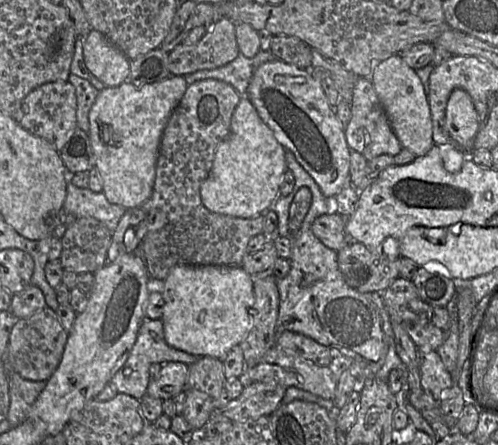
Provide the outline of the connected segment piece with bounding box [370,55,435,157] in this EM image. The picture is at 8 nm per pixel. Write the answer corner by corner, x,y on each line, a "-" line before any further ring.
393,55
376,66
370,80
402,146
413,152
417,157
426,155
435,145
433,124
428,96
416,71
406,64
401,55

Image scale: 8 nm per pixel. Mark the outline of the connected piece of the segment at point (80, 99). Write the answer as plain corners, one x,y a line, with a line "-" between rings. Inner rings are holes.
72,73
69,75
68,82
74,86
77,97
77,127
88,133
89,111
99,91
106,86
96,77
91,77
88,81

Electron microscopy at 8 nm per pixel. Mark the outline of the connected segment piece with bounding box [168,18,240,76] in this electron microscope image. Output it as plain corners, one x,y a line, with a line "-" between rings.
224,18
207,26
206,34
196,44
176,46
168,55
170,74
186,76
232,62
240,54
235,29
236,25

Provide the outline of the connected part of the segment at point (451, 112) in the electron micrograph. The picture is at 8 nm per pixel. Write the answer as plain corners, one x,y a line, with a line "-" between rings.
455,89
449,96
445,126
454,142
465,152
473,151
479,130
479,117
469,94

